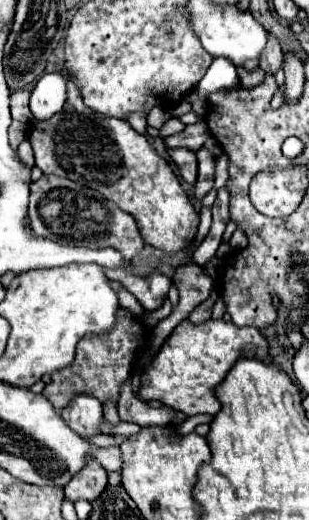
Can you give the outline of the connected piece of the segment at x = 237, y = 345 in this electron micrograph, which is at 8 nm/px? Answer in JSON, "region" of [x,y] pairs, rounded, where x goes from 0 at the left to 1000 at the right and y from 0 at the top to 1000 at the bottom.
{"region":[[[673,613],[647,625],[589,617],[524,663],[485,706],[460,717],[453,763],[472,771],[511,767],[531,779],[589,790],[595,798],[693,798],[718,787],[693,752],[712,733],[725,733],[731,713],[751,710],[751,702],[777,687],[880,698],[880,683],[867,679],[867,656],[841,644],[828,629],[764,629],[751,617],[725,613]]]}

